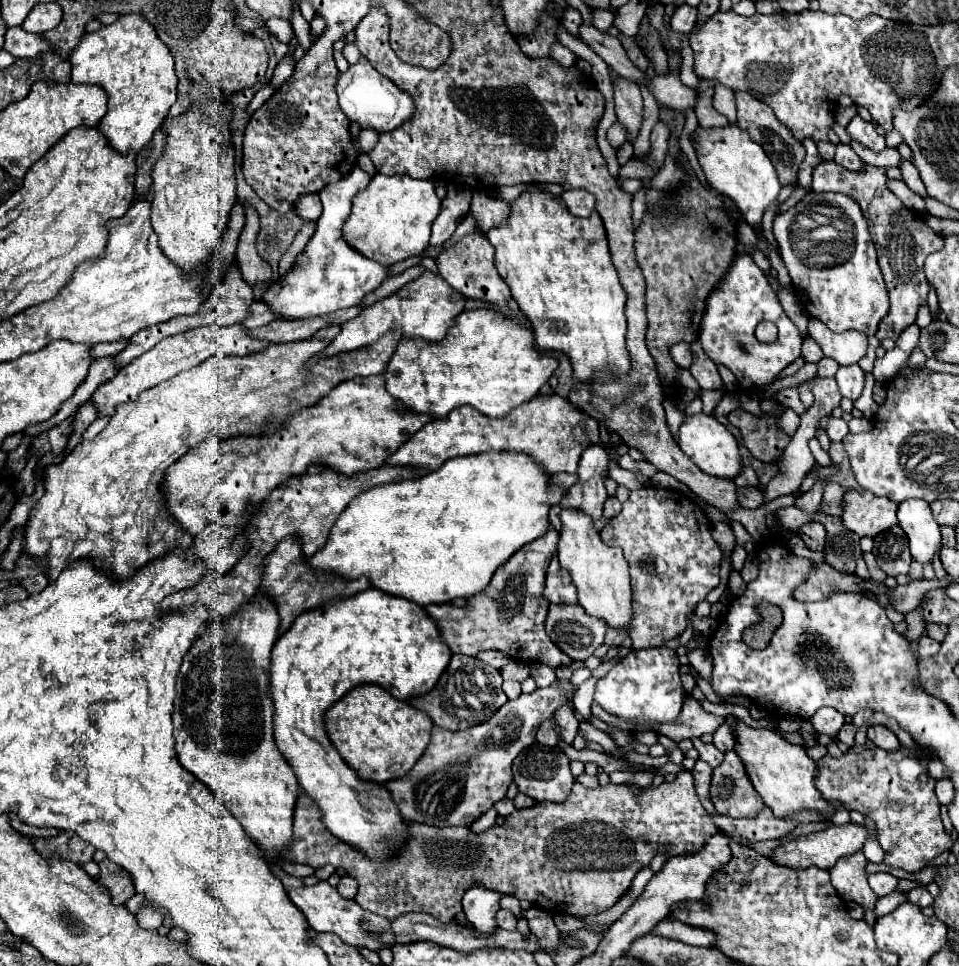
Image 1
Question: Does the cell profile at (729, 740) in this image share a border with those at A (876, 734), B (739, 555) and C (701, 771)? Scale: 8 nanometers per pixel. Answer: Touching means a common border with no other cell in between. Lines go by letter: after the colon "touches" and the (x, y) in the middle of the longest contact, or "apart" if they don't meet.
A: apart
B: apart
C: apart

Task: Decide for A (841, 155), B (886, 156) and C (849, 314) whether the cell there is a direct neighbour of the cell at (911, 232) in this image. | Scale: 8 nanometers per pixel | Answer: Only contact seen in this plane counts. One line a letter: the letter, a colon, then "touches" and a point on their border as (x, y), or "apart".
A: touches (847, 167)
B: touches (875, 165)
C: touches (874, 245)

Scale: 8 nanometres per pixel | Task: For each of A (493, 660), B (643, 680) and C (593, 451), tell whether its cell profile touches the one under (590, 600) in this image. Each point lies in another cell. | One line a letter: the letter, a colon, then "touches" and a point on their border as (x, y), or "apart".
A: apart
B: apart
C: touches (580, 509)

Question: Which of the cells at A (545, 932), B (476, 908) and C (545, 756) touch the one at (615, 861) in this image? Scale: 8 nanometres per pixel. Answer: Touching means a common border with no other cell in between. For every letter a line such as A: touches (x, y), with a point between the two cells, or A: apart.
A: touches (542, 908)
B: touches (484, 885)
C: touches (561, 801)

